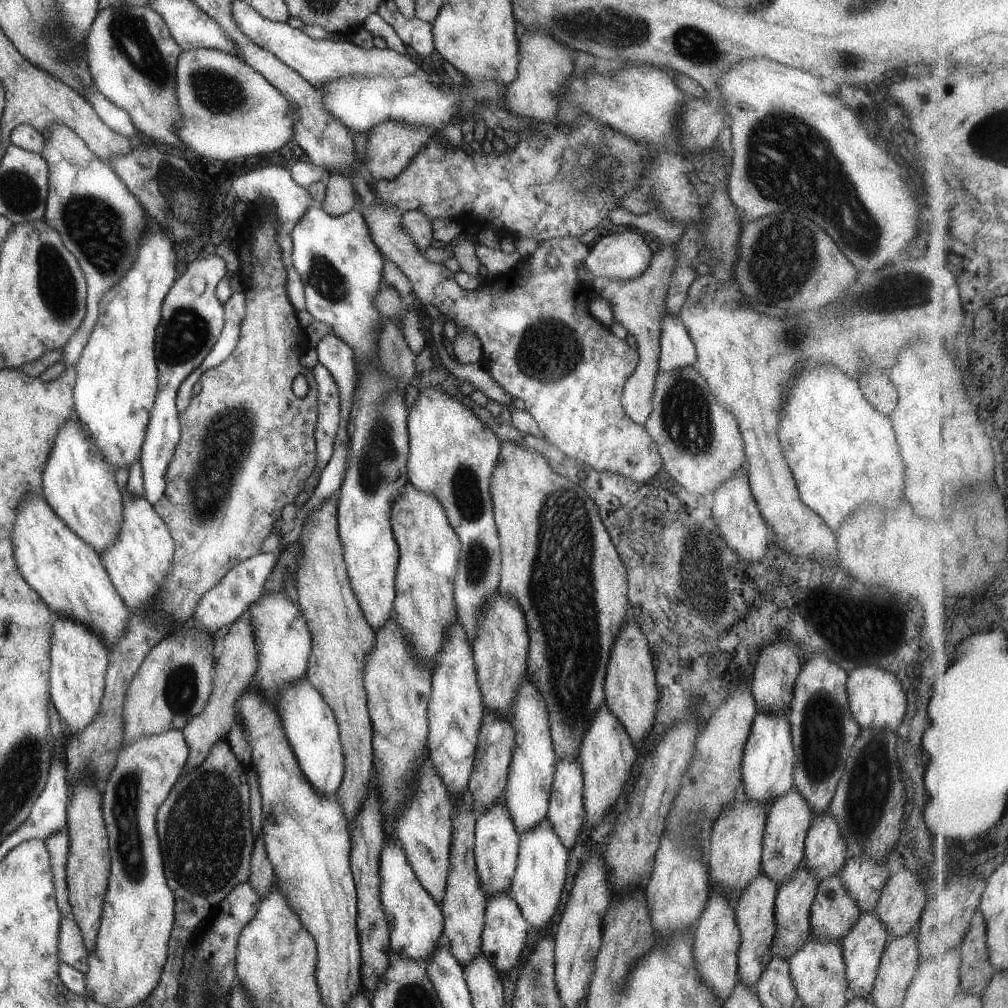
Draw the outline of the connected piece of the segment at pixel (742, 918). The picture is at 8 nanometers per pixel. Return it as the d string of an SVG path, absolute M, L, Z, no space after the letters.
M761 872L744 889L735 906L735 919L737 920L738 930L741 934L737 971L741 983L745 984L752 991L756 990L758 979L762 976L767 964L772 959L771 944L773 943L777 929L775 898L778 889L777 882L774 882L774 879Z

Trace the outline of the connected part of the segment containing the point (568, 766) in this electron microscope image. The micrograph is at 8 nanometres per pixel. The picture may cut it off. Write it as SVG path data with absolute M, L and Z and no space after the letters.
M558 761L555 767L547 819L570 851L584 826L583 772L579 761Z

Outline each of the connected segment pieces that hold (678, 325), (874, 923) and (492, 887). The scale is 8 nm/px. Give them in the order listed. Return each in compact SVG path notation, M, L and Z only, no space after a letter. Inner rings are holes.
M667 312L663 317L659 341L661 346L660 373L669 373L696 364L695 344L680 316L674 318Z
M874 912L862 913L849 933L841 938L840 944L843 948L845 965L847 966L845 977L848 981L850 996L867 997L871 1000L873 984L877 977L881 956L885 951L886 938L888 938L888 931Z
M504 799L492 805L475 822L475 861L481 887L488 898L492 895L508 893L517 867L520 834L507 811Z

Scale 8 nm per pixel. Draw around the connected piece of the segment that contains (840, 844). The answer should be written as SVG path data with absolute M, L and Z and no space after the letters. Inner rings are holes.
M828 810L813 819L805 838L804 854L802 863L817 876L818 882L840 874L845 865L847 846L838 823Z

